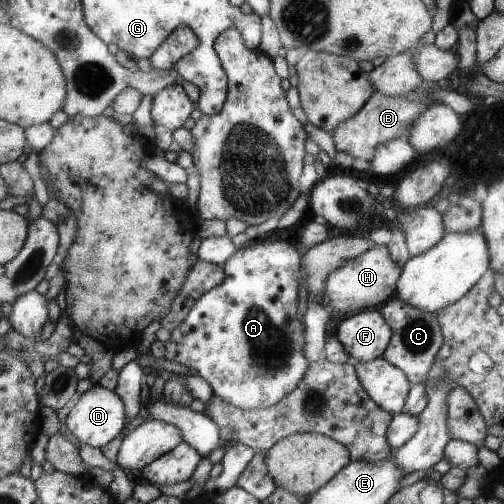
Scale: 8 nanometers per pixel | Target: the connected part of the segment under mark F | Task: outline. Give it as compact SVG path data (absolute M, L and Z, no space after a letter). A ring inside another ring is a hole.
M380 308L366 309L345 319L336 337L360 362L384 357L394 336Z

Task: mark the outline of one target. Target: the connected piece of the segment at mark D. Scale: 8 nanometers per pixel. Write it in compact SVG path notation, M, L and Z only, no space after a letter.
M93 385L85 393L81 394L77 404L68 413L65 426L67 433L80 444L103 448L111 440L123 432L125 428L126 407L121 396L115 391L107 390L103 386Z

